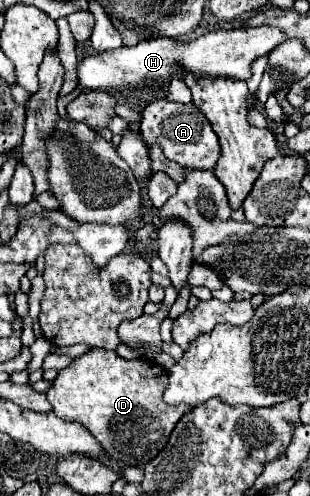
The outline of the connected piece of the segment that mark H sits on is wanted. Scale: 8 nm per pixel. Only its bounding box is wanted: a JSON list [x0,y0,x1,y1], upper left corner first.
[78,27,288,89]

